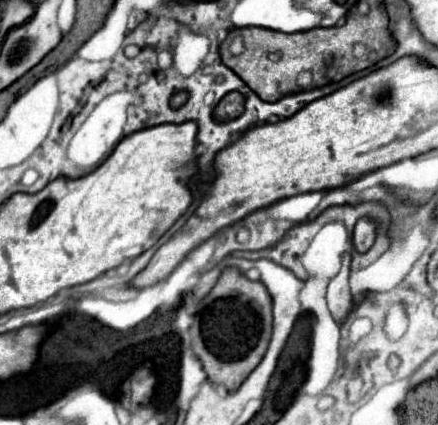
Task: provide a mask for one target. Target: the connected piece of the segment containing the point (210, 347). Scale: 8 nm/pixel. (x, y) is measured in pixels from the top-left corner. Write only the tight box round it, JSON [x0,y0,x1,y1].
[189,268,271,390]

